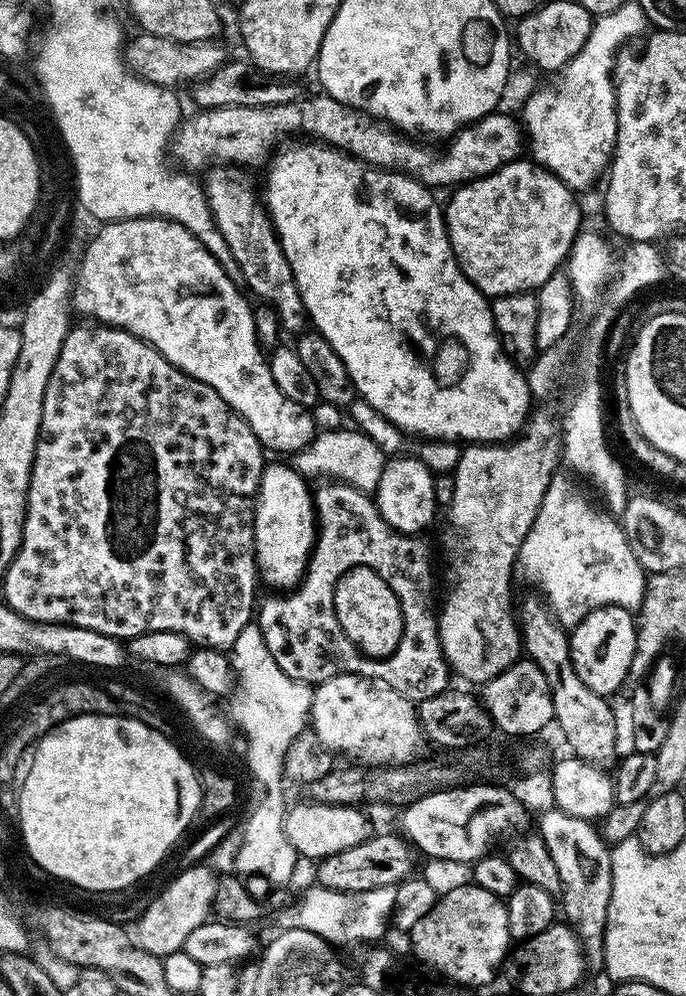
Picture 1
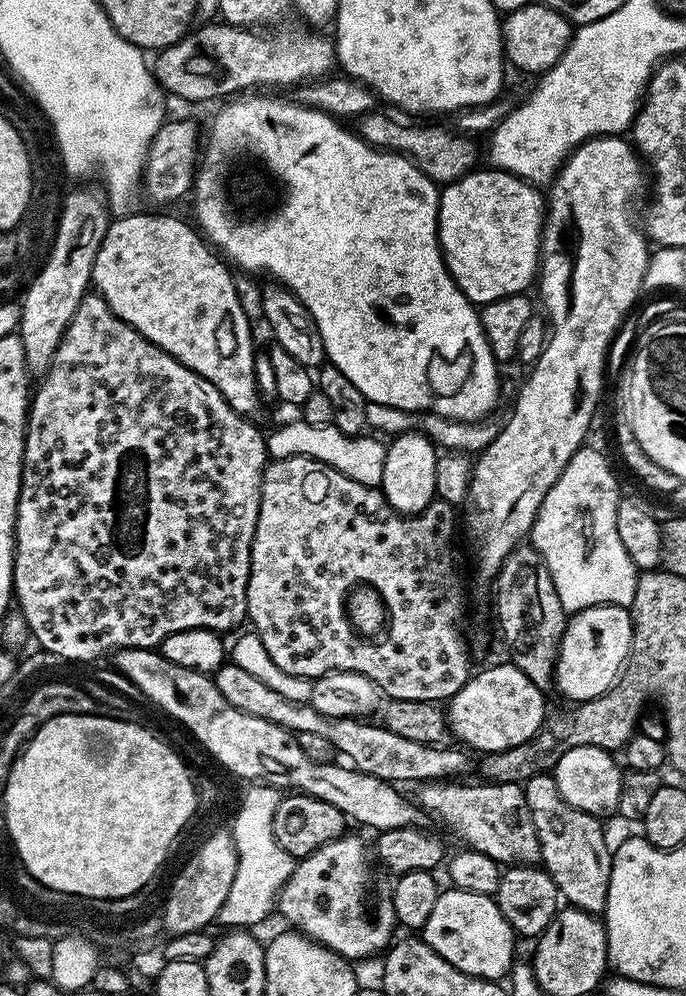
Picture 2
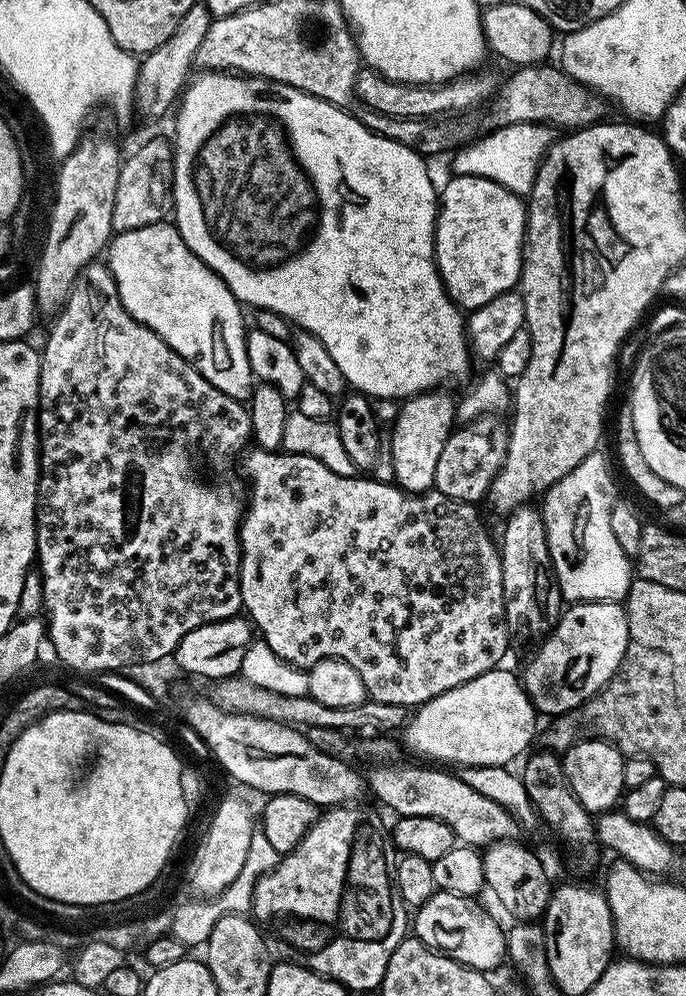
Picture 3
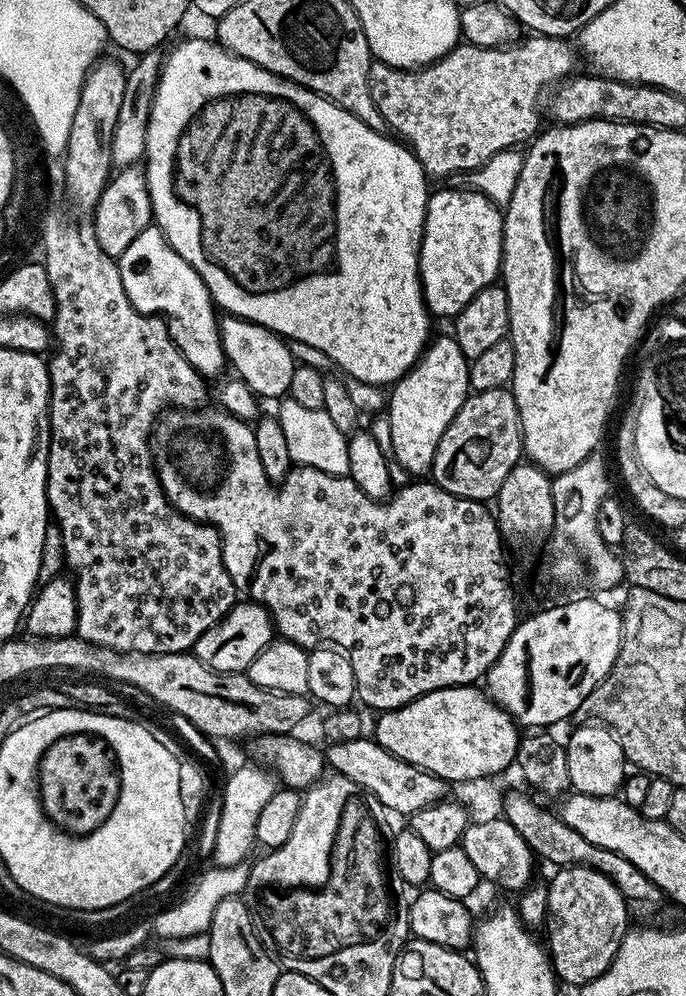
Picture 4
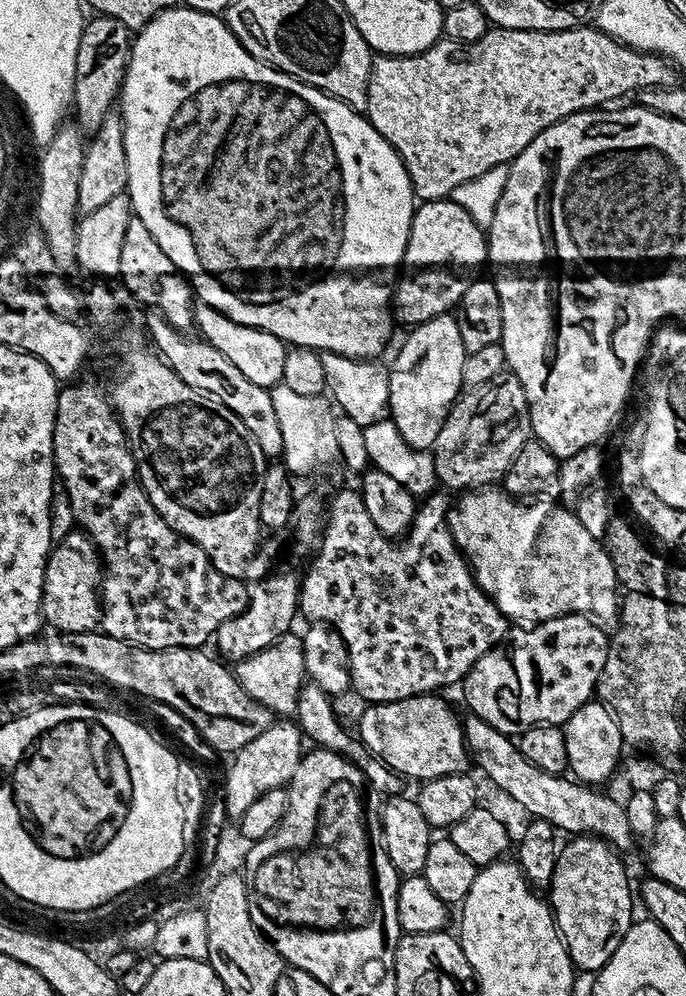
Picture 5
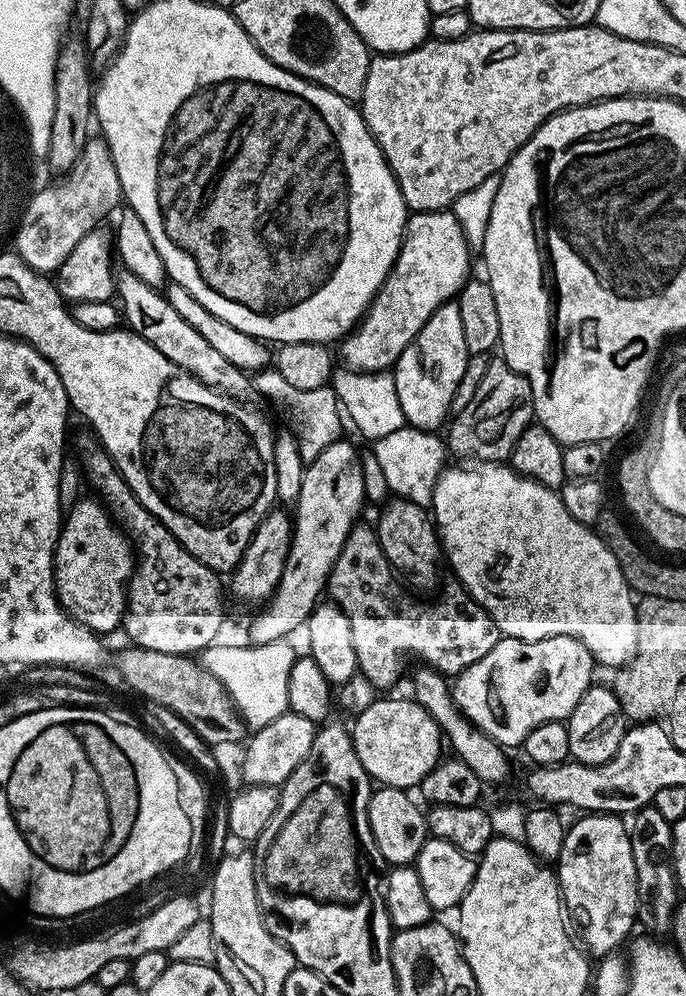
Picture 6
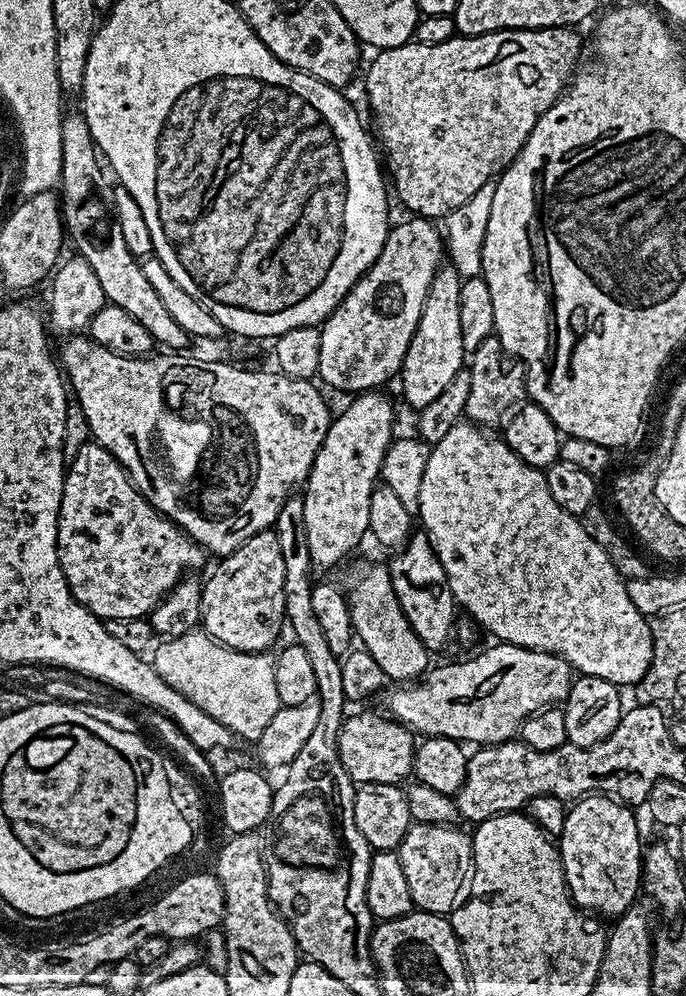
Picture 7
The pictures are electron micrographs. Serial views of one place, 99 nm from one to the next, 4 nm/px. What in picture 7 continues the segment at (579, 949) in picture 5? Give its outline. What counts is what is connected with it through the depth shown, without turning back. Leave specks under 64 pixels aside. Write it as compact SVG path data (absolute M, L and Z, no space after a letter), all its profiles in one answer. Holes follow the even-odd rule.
M599 794L585 796L568 808L558 847L568 892L577 908L619 918L637 903L636 891L642 888L642 844L640 848L640 828L632 812L629 805Z

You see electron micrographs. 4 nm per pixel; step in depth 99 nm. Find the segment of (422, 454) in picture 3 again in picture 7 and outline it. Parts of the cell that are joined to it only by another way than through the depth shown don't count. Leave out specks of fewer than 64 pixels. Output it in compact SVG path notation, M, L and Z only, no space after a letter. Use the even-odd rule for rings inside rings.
M442 266L437 270L432 288L428 291L428 297L424 303L422 318L410 338L410 346L404 355L403 365L398 373L398 381L400 380L401 386L404 387L405 402L413 410L430 406L430 402L434 402L434 398L438 398L438 394L442 394L442 390L446 390L446 386L450 386L454 374L458 374L458 370L465 367L466 353L462 346L462 326L458 323L458 294L461 283L462 278L457 274L455 268Z

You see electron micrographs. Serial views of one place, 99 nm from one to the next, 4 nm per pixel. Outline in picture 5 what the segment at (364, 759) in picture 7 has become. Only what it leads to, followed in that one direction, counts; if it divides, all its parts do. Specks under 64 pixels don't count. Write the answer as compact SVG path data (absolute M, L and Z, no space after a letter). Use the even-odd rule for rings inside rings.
M425 694L398 702L369 704L358 725L358 739L373 756L409 781L423 782L465 771L470 764L470 753L464 742L461 717L456 717L455 710L438 697Z

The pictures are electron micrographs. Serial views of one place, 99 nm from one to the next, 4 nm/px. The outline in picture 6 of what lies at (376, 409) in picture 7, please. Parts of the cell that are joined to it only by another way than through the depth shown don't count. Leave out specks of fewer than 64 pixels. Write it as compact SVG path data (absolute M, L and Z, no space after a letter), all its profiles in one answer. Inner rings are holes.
M347 438L335 440L318 458L307 461L302 490L292 516L292 541L276 591L268 597L248 628L247 643L265 644L291 637L295 628L303 629L308 615L317 606L325 591L338 554L342 554L346 538L357 523L360 507L365 507L362 486L361 453Z

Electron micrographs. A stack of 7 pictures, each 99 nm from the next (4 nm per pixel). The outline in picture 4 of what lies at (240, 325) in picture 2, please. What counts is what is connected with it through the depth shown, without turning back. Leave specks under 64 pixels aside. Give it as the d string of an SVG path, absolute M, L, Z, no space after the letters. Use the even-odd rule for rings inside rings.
M149 226L126 246L119 256L118 263L122 274L122 286L132 305L143 316L158 316L168 325L168 333L196 371L205 378L211 378L226 368L224 343L220 337L218 309L212 302L212 296L206 290L206 282L200 275L170 246L163 230Z

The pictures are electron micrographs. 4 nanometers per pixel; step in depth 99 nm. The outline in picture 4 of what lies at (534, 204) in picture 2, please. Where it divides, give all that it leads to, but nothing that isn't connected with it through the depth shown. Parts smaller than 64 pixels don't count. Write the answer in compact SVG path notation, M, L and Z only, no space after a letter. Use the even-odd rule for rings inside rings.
M463 187L444 188L441 192L433 191L428 197L428 205L426 206L424 237L420 243L420 284L424 288L424 304L428 308L429 313L436 318L439 318L439 316L456 317L464 309L466 302L470 302L470 298L474 298L474 294L478 294L486 286L497 283L498 277L502 272L504 262L504 212L501 205L494 203L493 200L486 198L480 192L473 192L471 187Z

